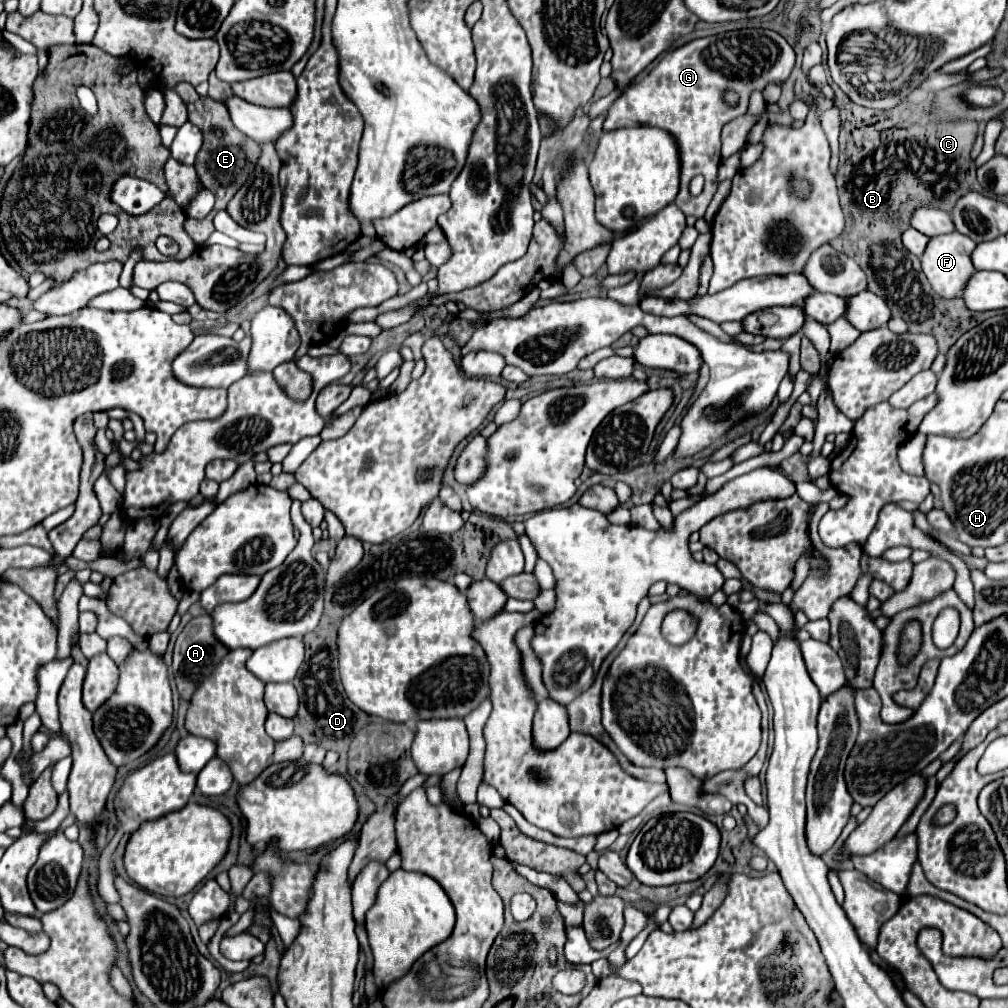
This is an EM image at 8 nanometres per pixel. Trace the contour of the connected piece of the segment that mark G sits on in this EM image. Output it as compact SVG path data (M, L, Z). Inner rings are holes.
M743 28L707 38L691 40L663 56L663 60L639 82L633 82L609 106L603 130L623 126L655 126L667 130L679 150L681 186L675 204L685 216L703 218L713 194L717 192L717 168L721 162L721 128L747 112L753 90L763 90L769 82L785 82L795 66L795 52L783 36L763 28ZM735 90L739 104L729 108L723 102L723 92ZM701 174L705 186L701 196L689 194L689 182Z

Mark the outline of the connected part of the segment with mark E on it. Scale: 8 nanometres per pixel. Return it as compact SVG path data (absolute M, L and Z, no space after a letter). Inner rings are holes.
M189 86L189 108L187 110L189 110L189 122L195 124L195 126L199 126L199 130L203 132L203 146L201 146L197 158L195 158L195 170L197 170L199 180L203 182L203 186L209 188L211 192L215 192L215 198L217 198L215 210L213 210L213 214L215 214L217 210L221 210L221 208L227 206L227 202L233 198L233 194L243 186L243 182L251 174L251 168L255 168L255 160L259 156L259 146L249 136L243 136L243 132L239 132L231 124L229 112L227 112L227 108L225 108L223 102L215 102L209 96L199 96L193 86Z

